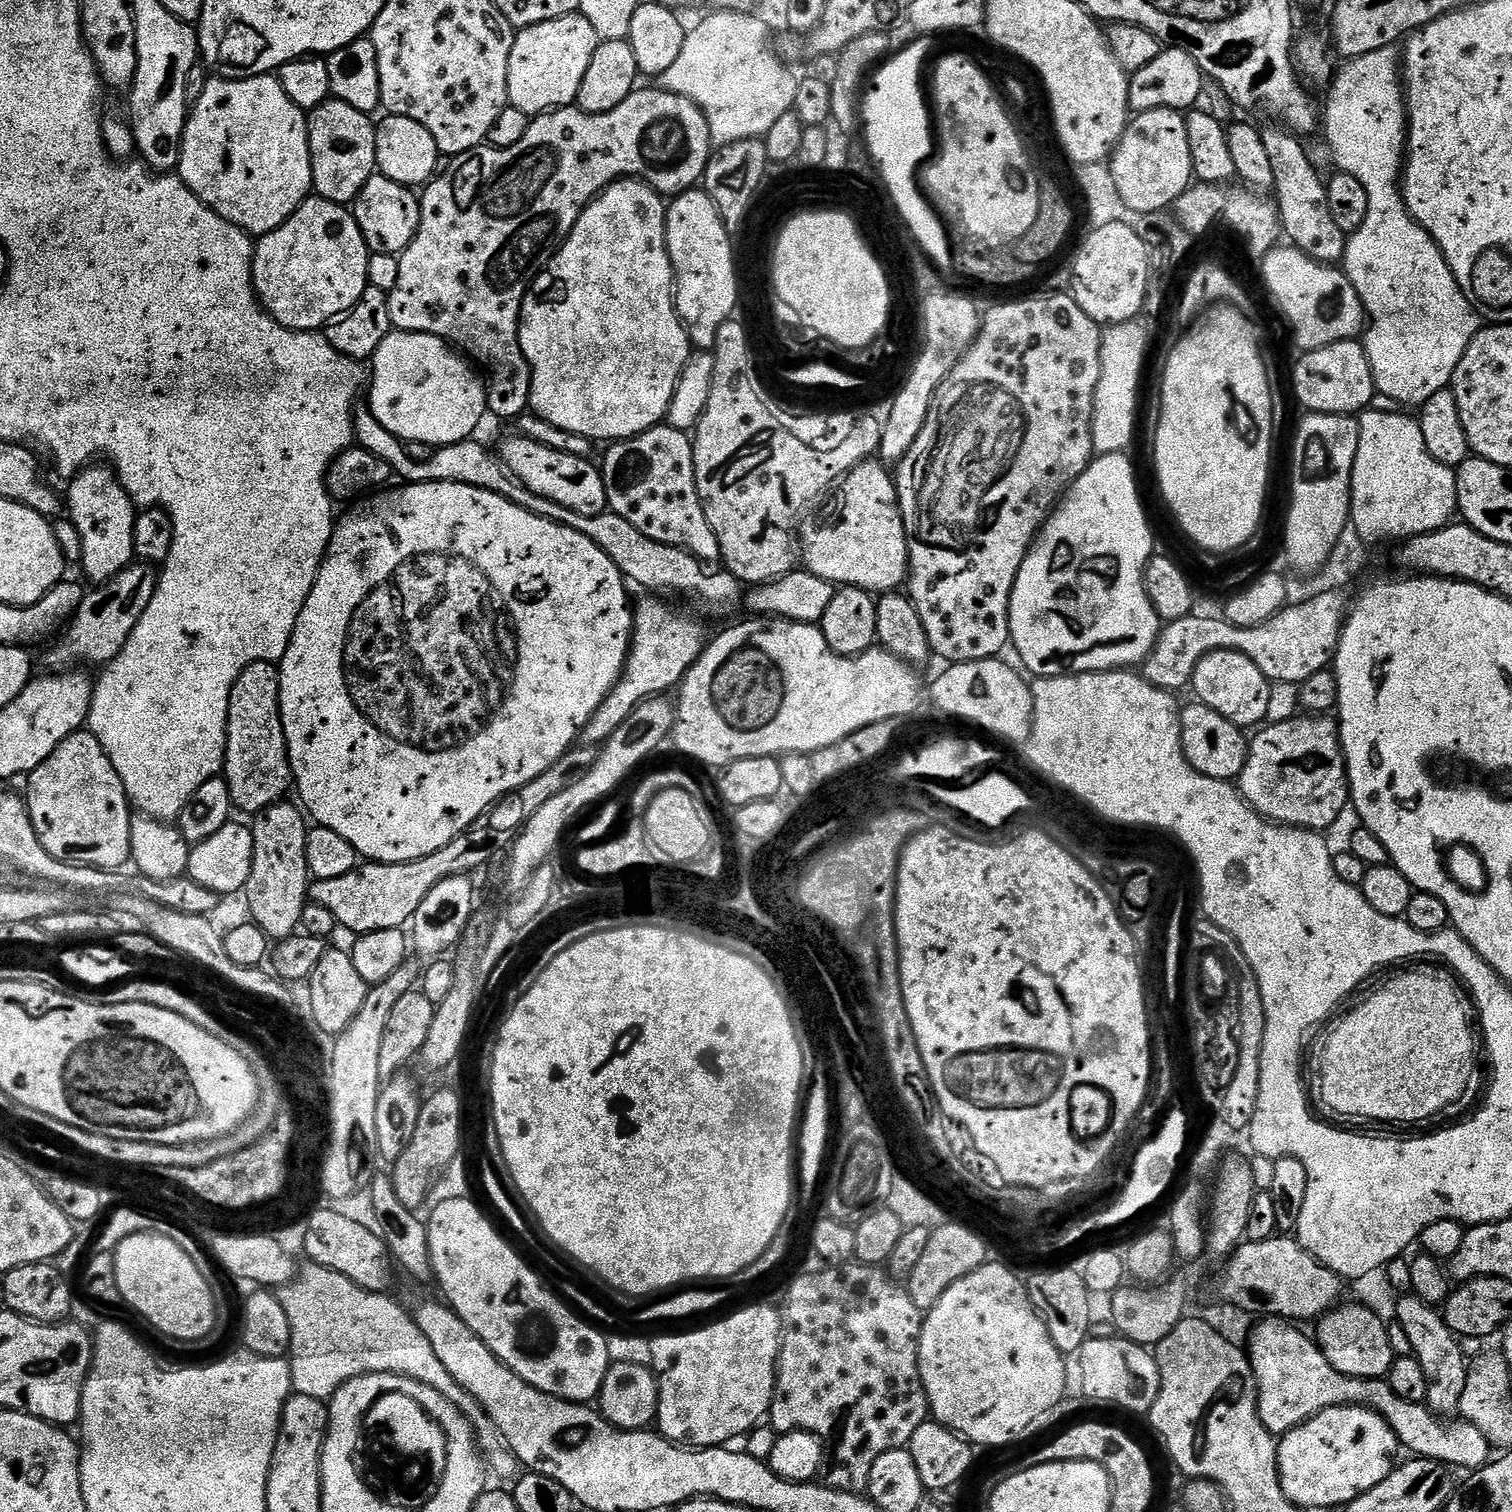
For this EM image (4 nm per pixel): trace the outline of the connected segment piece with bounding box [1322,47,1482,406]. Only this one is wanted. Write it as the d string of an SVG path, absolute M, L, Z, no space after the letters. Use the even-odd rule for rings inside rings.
M1390 47L1351 57L1341 68L1339 65L1326 91L1328 101L1322 104L1322 132L1324 128L1328 148L1336 159L1335 167L1350 174L1350 178L1358 178L1366 189L1366 198L1370 198L1366 222L1347 237L1342 261L1344 277L1358 290L1364 307L1364 353L1381 397L1384 395L1396 404L1419 406L1451 385L1462 354L1466 354L1470 342L1480 333L1482 317L1466 298L1462 286L1458 286L1432 235L1412 218L1404 204L1402 169L1408 142L1408 110L1402 87L1401 53Z

